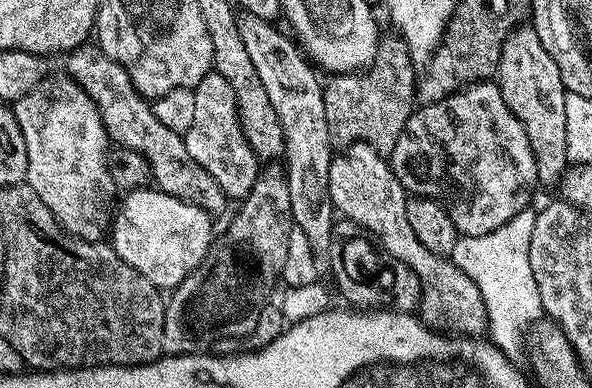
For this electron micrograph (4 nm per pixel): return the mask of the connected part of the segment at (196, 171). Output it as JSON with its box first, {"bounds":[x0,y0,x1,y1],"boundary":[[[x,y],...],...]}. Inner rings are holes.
{"bounds":[64,44,227,215],"boundary":[[[97,44],[79,45],[65,54],[64,61],[65,72],[94,100],[107,137],[123,149],[139,152],[147,160],[153,184],[161,193],[172,195],[184,203],[192,203],[211,215],[217,215],[227,208],[226,193],[220,183],[216,183],[216,179],[212,179],[212,175],[208,175],[208,171],[204,171],[204,167],[200,167],[192,155],[188,155],[183,134],[172,131],[156,119],[151,102],[136,91],[128,79],[128,73],[111,57],[105,57]]]}

